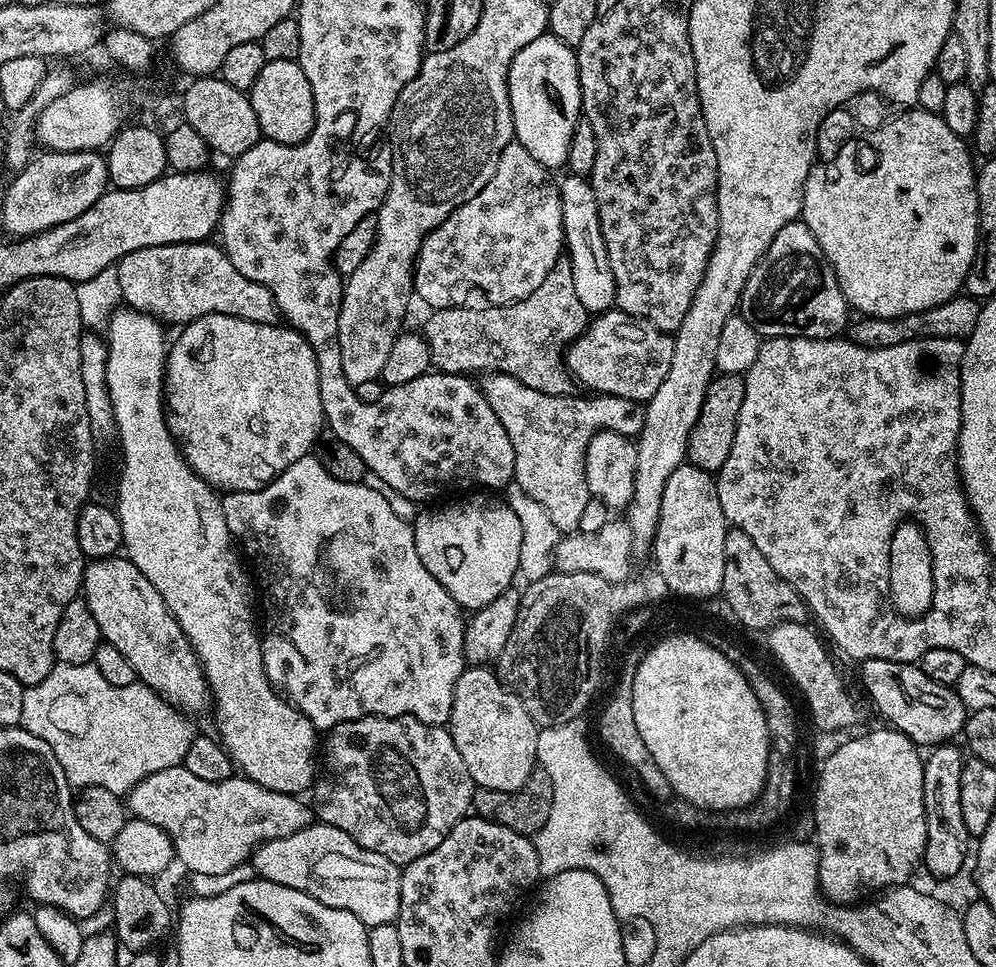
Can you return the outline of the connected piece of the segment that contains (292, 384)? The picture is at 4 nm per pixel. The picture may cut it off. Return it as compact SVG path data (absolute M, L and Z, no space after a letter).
M210 314L197 320L191 320L179 329L180 337L171 341L166 352L166 367L164 369L164 399L166 401L166 415L168 429L176 437L181 453L192 471L201 476L213 489L230 492L256 492L266 487L271 480L276 479L294 462L309 455L314 445L321 439L320 427L325 427L324 411L322 410L322 394L318 394L318 362L314 358L314 350L294 328L275 324L259 324L246 322L242 318L234 318L226 314Z

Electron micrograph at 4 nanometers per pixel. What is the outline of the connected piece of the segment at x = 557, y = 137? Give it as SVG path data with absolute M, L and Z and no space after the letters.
M551 34L534 38L530 46L522 46L522 50L514 54L508 71L508 93L515 143L530 150L542 167L563 169L568 162L574 126L582 119L575 51Z

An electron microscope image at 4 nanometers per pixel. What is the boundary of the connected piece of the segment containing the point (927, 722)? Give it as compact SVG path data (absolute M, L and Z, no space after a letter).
M874 658L859 665L860 680L872 699L872 704L885 716L887 723L896 731L910 738L917 746L935 746L961 735L964 722L970 712L965 708L955 687L926 678L915 663L903 664L897 660Z

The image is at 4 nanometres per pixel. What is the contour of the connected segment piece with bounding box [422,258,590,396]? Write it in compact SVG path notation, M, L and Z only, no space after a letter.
M566 258L560 259L546 274L542 286L534 290L526 298L513 304L498 304L495 306L480 306L484 308L437 308L429 311L428 321L422 327L424 341L428 343L430 358L433 365L441 372L453 374L487 374L501 372L507 376L518 378L526 386L551 396L570 396L574 392L574 377L566 367L566 353L569 344L577 340L587 330L590 314L586 306L582 306L582 298L574 290L572 263Z

